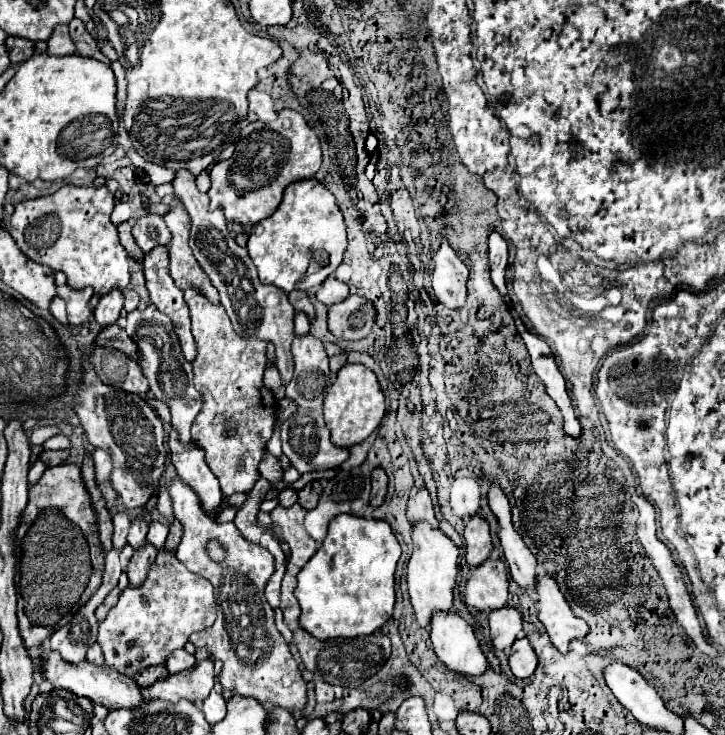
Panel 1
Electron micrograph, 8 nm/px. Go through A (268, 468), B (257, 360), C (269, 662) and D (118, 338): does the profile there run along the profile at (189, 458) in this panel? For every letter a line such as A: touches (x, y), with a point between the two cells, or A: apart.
A: apart
B: touches (209, 468)
C: touches (197, 496)
D: apart

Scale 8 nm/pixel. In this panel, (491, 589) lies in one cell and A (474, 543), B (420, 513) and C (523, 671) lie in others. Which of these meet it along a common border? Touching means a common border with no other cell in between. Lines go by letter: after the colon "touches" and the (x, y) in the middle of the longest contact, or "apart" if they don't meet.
A: touches (480, 564)
B: apart
C: apart

